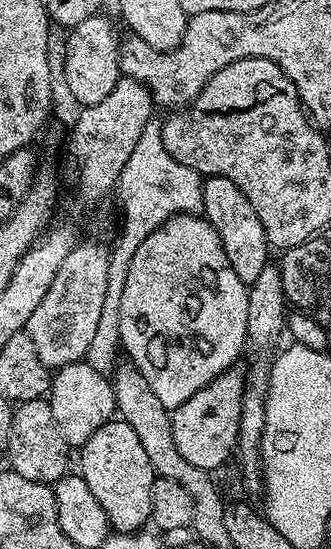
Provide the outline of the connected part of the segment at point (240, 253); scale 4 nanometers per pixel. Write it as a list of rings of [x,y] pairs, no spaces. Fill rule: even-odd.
[[[206,176],[203,180],[201,214],[213,225],[217,237],[221,237],[221,245],[225,249],[225,257],[229,257],[229,265],[233,265],[233,273],[237,273],[237,277],[241,277],[245,284],[257,281],[261,269],[269,265],[269,244],[261,225],[261,217],[257,217],[253,205],[249,205],[249,197],[245,197],[245,193],[241,193],[241,189],[237,189],[229,177]]]

